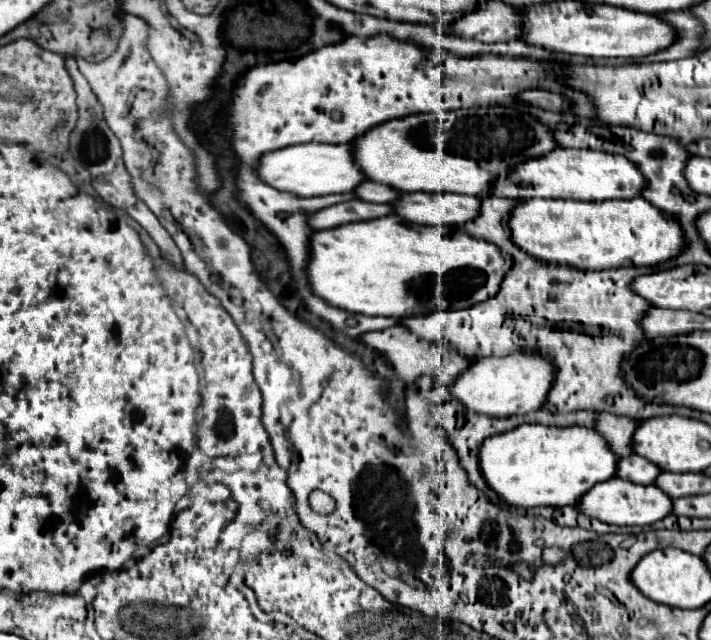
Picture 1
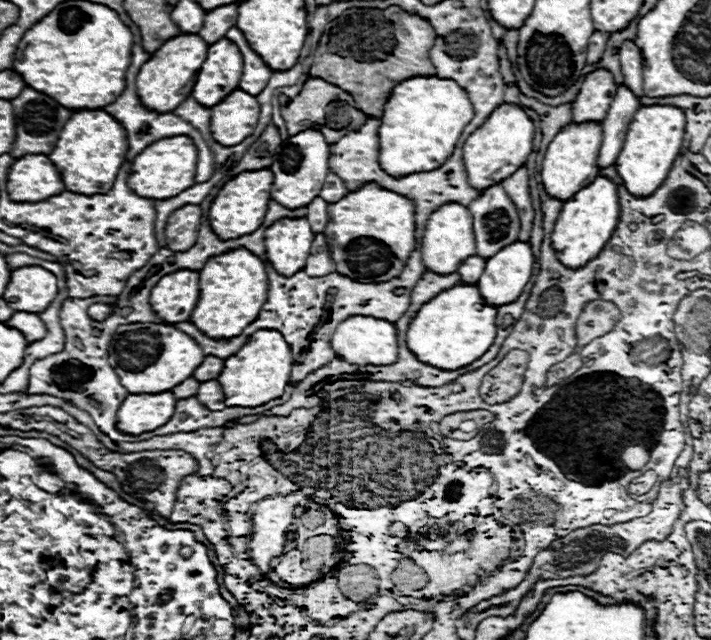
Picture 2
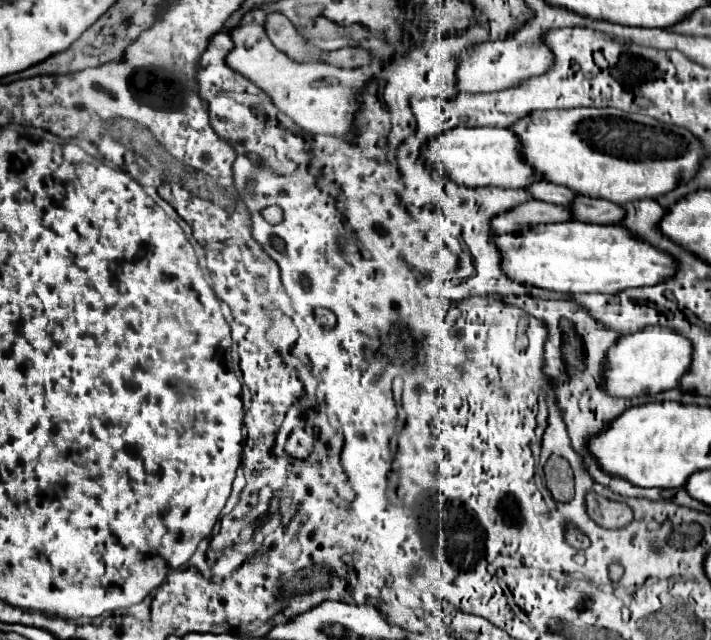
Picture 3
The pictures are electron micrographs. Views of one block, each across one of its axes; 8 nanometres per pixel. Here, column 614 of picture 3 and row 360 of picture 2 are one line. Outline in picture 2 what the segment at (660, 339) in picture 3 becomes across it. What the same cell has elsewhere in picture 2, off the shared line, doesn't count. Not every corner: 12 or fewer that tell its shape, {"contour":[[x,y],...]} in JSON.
{"contour":[[352,316],[336,328],[332,350],[358,366],[398,360],[396,328]]}

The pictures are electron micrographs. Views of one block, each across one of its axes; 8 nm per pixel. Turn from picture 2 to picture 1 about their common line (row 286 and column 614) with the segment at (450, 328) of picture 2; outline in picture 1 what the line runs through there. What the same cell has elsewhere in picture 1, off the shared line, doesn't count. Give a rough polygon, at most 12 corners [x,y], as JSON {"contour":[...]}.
{"contour":[[522,424],[482,444],[514,506],[568,506],[618,474],[586,426]]}

